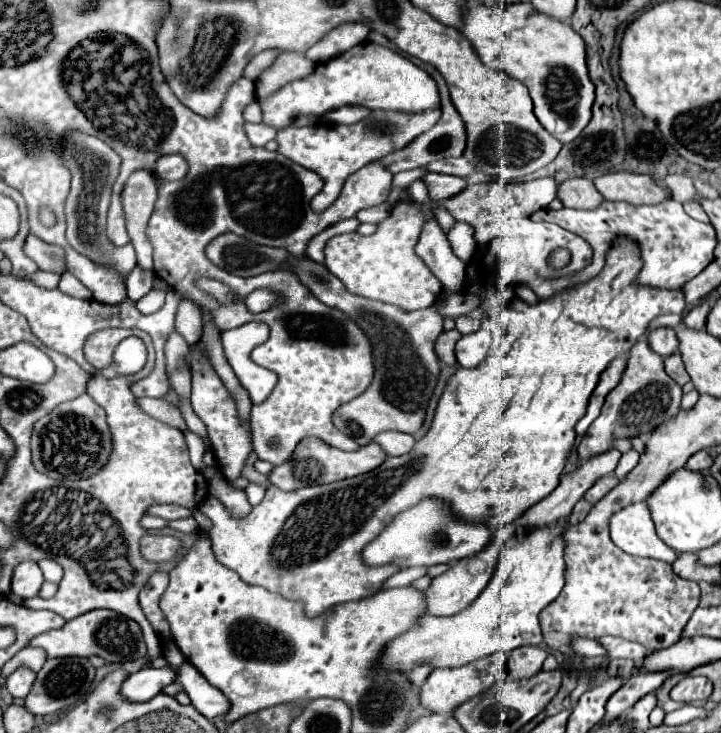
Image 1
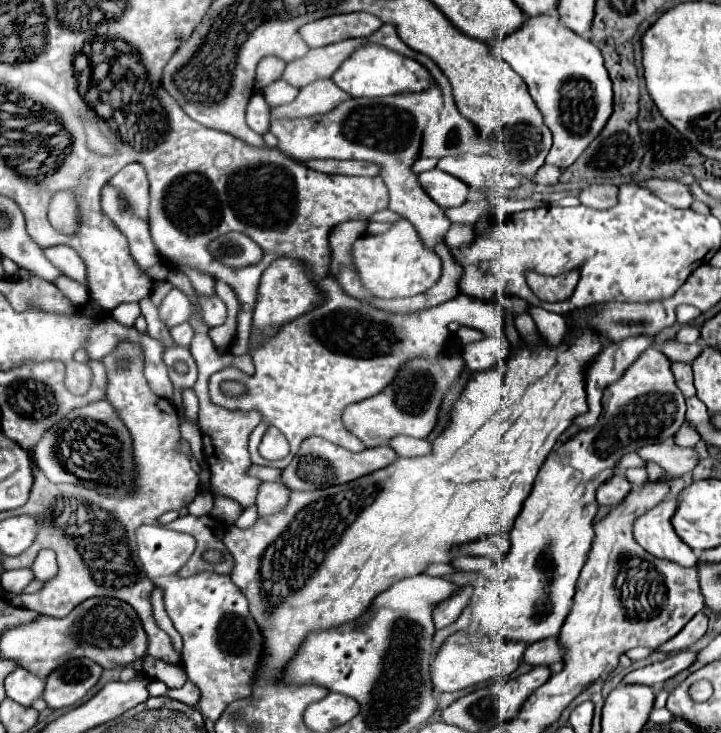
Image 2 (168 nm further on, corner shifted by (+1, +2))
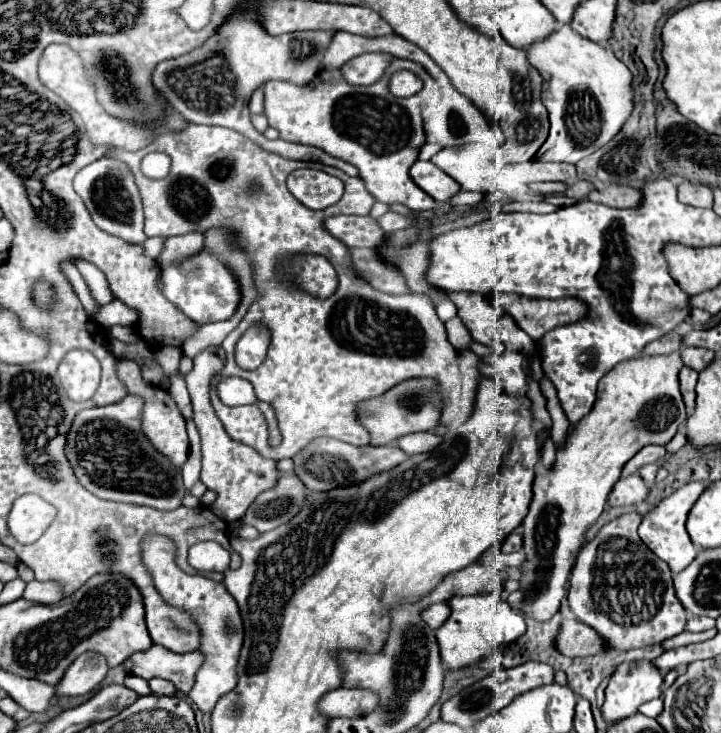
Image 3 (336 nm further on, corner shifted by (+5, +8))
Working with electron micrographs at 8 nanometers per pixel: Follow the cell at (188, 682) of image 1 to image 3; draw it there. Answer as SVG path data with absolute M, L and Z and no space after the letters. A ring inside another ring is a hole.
M148 680L148 686L150 686L150 690L152 690L154 694L158 694L158 696L162 696L162 694L174 696L174 692L176 692L174 684L170 684L170 682L166 682L166 680Z

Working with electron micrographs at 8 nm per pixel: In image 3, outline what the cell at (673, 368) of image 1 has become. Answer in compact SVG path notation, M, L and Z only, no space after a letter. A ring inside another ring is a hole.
M684 366L682 372L680 372L680 390L682 390L682 396L684 396L684 404L688 408L688 412L694 410L694 400L696 400L696 380L698 380L698 372L694 372L692 368Z

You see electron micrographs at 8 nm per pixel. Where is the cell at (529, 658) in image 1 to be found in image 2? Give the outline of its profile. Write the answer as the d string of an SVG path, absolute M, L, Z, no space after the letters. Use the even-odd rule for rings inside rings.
M544 638L544 640L530 644L522 658L522 662L528 666L540 666L540 664L550 666L560 660L562 660L562 650L556 644L556 638Z

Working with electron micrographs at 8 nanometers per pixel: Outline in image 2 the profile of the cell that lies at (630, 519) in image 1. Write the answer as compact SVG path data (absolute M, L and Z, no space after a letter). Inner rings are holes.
M662 500L634 520L634 540L652 556L666 558L680 566L694 566L696 554L676 536L670 518L676 510L676 500Z

